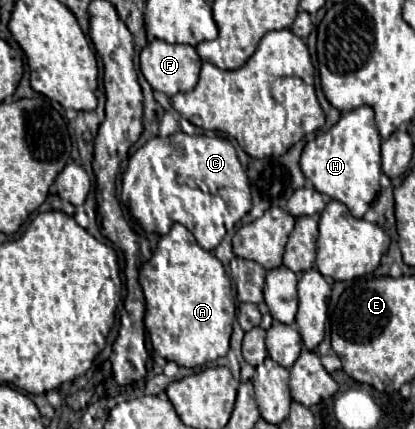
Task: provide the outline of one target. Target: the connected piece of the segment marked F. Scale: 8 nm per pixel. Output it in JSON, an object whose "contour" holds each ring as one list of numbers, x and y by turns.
{"contour":[[151,40,143,50,141,50,141,72,145,80,151,84,153,90,163,92,165,96,175,96,177,92,189,92,195,88,199,70,201,70,201,58,195,52,193,46,189,44,169,44,165,40]]}

